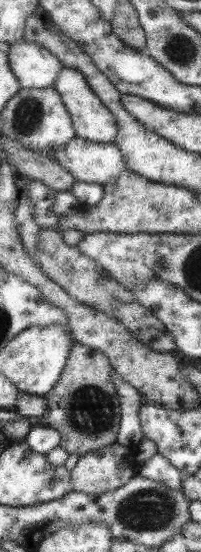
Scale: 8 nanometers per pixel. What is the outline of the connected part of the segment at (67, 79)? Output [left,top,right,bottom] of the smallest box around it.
[54,66,117,143]

